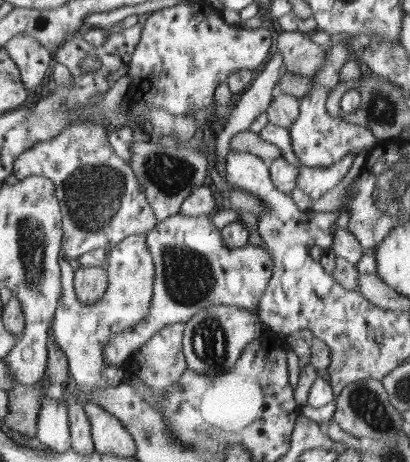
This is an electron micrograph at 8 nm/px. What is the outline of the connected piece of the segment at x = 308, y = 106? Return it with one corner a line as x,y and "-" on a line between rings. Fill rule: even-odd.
344,39
332,40
326,48
324,65
312,75
312,89
300,99
301,115
289,127
292,149
302,165
306,167
328,168
346,155
358,155
362,151
370,151
378,141
372,131
361,124
347,123
340,118
332,118
326,110
330,91
340,82
340,68
348,57
348,43

